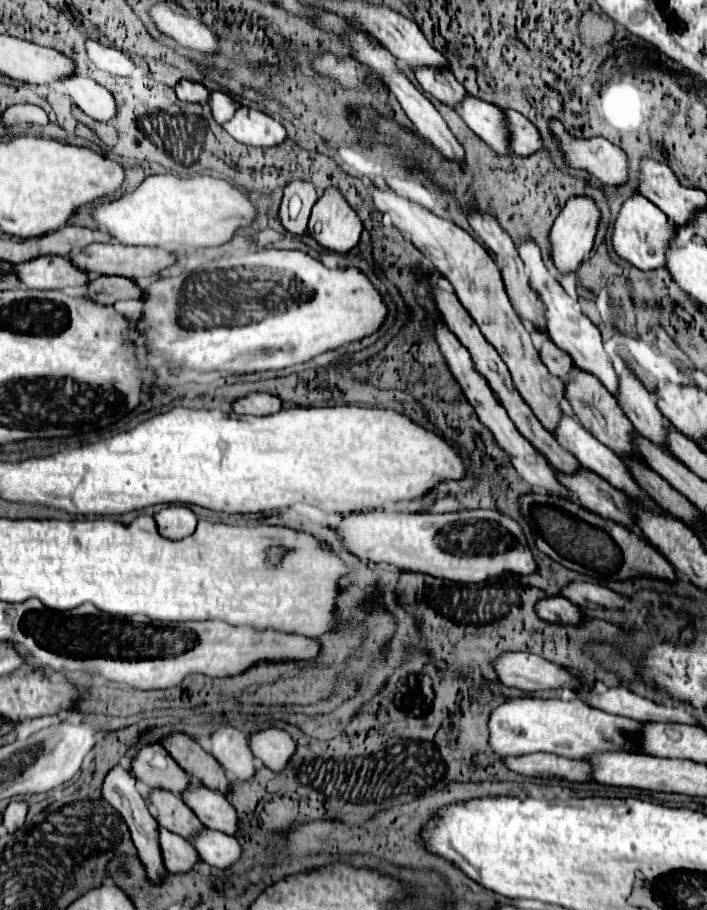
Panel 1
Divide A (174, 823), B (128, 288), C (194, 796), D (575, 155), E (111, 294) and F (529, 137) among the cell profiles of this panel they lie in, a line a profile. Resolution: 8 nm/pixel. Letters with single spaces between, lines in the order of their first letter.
A
B E
C
D
F

